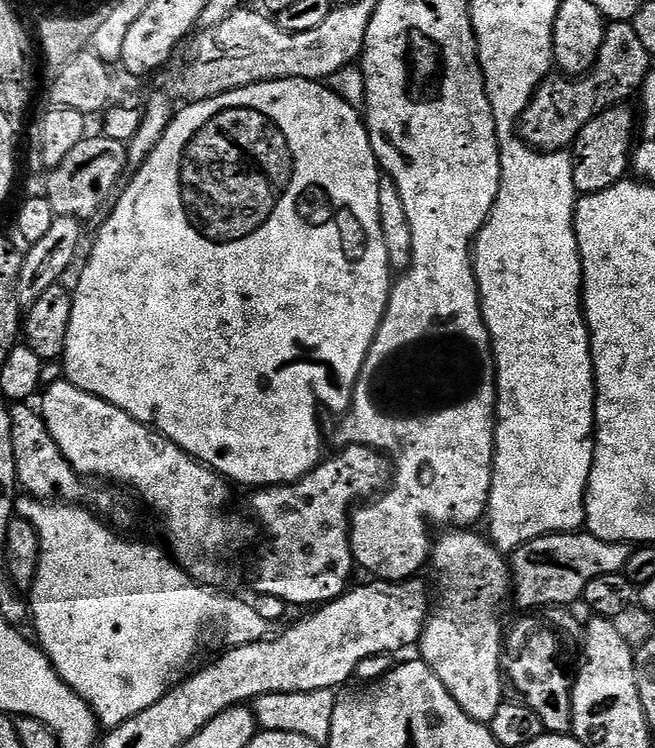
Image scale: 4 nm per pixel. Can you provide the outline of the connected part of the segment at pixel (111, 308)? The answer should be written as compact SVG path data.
M286 78L285 80L267 80L261 84L251 84L238 90L230 90L226 94L218 94L209 100L197 100L183 105L184 109L177 111L172 117L170 126L162 134L162 142L154 146L150 158L135 169L132 181L129 179L123 185L118 199L115 201L116 209L107 213L108 221L100 228L96 241L92 244L92 253L80 272L80 281L72 292L72 313L70 314L70 331L66 333L66 350L62 357L64 364L63 375L68 383L78 386L86 394L94 394L106 402L121 408L126 414L130 414L138 422L149 424L156 431L161 432L166 438L170 438L186 454L190 454L196 460L201 460L207 468L213 468L218 475L233 485L245 484L248 490L261 488L275 488L277 484L293 484L301 480L306 473L314 470L322 459L320 451L324 448L324 440L320 437L320 404L329 408L332 412L347 413L352 406L352 396L355 394L356 383L362 374L362 366L370 354L370 346L378 334L381 322L388 309L388 296L392 293L394 273L388 265L386 254L386 238L382 238L382 222L378 214L378 190L382 169L376 161L376 155L372 149L372 143L368 137L368 125L365 117L350 102L343 100L336 91L327 83L319 80L307 80L306 78Z

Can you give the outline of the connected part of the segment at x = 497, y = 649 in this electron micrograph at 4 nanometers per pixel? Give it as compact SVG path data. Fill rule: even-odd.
M448 530L444 537L435 541L430 557L430 568L436 571L440 579L441 594L438 603L431 609L428 623L420 635L418 645L419 659L434 670L434 674L446 686L450 698L462 706L470 718L480 724L491 725L498 706L506 699L504 674L500 670L500 658L504 654L505 625L500 625L500 615L504 612L504 603L510 600L513 591L512 574L505 553L499 552L487 535L479 536L476 530Z

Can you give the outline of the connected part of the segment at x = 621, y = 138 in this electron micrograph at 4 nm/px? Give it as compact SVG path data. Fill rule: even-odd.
M628 106L607 108L602 114L598 114L598 118L586 122L570 149L577 193L601 192L625 179L630 172L637 136L638 116Z

